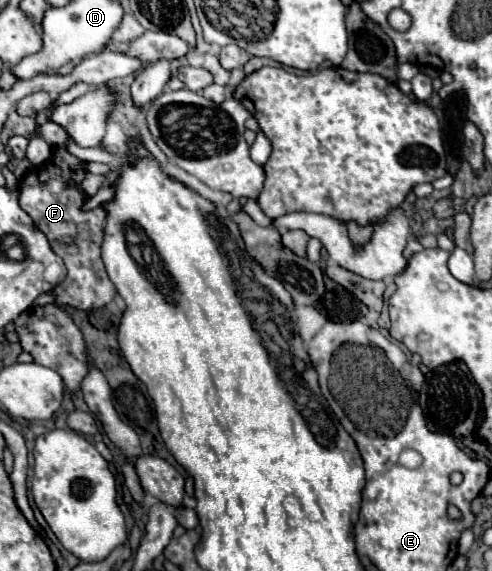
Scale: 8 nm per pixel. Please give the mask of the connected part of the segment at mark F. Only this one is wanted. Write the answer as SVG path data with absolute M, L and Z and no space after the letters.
M56 145L52 149L52 157L46 165L36 167L30 175L24 175L20 181L20 207L30 215L34 225L46 235L52 251L62 257L68 275L66 279L52 289L54 305L58 307L74 307L80 311L102 309L114 299L114 283L108 279L104 263L100 259L100 245L104 237L106 209L98 205L90 211L84 211L86 193L78 187L78 183L86 177L84 163L76 159L66 145Z

